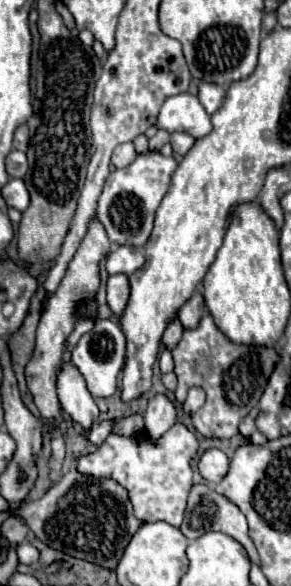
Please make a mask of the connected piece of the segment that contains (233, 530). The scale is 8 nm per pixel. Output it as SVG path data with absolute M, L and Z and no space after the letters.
M194 484L192 490L190 490L190 496L188 496L188 510L186 510L186 516L184 516L184 522L180 526L182 534L188 538L188 540L194 540L198 536L202 536L204 532L208 530L218 530L218 532L224 532L232 538L236 538L248 552L252 564L260 564L260 558L258 558L258 552L256 552L256 546L254 542L250 540L248 536L248 524L246 524L246 516L240 512L240 508L236 504L232 504L226 496L218 494L210 484Z

